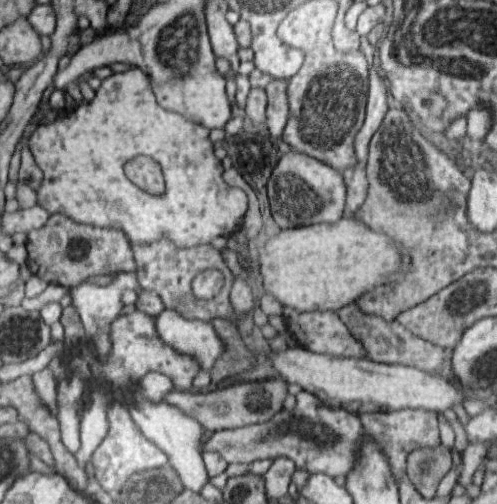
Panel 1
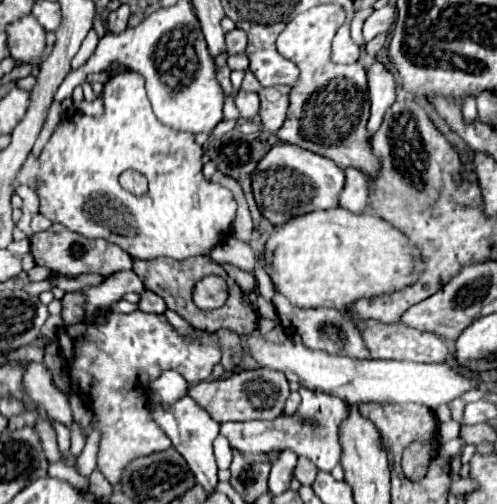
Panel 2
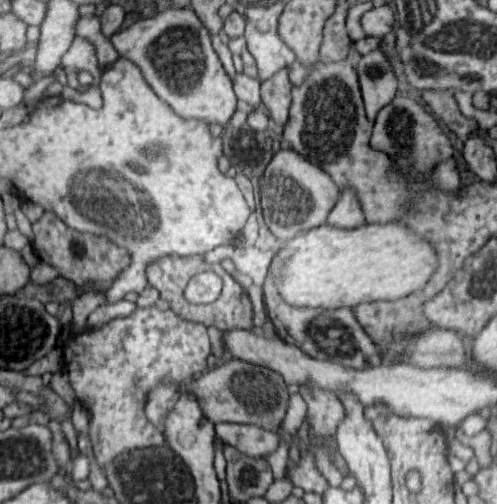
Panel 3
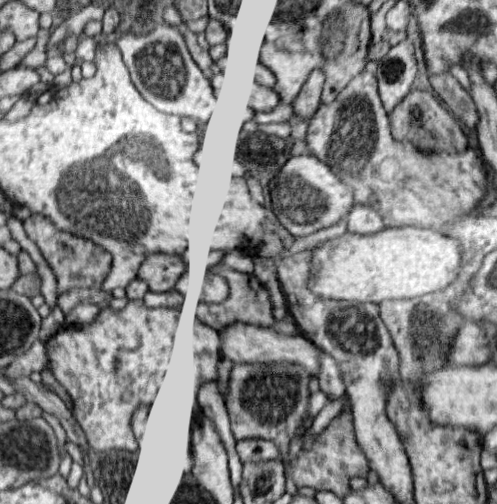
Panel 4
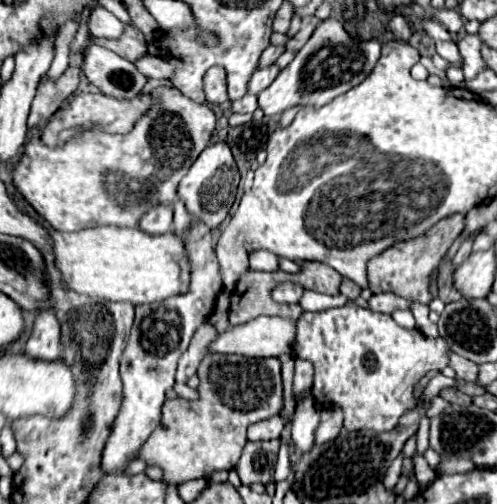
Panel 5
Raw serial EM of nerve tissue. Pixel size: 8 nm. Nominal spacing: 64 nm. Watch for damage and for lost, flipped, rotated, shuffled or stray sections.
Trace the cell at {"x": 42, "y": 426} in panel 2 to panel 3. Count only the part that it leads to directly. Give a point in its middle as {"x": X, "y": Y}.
{"x": 61, "y": 448}

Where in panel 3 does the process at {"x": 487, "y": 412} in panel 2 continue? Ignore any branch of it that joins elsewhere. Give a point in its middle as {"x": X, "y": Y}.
{"x": 473, "y": 426}

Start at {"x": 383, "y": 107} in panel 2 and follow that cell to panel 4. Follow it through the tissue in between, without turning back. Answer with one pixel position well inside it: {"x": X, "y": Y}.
{"x": 396, "y": 74}

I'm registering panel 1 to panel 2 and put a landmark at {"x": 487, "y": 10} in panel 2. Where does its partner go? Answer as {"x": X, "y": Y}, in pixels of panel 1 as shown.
{"x": 479, "y": 15}

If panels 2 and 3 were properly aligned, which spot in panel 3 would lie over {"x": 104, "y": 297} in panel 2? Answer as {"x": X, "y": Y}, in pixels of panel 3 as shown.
{"x": 108, "y": 303}

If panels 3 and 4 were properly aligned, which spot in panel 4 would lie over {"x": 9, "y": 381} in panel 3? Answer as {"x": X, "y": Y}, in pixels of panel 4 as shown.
{"x": 0, "y": 377}

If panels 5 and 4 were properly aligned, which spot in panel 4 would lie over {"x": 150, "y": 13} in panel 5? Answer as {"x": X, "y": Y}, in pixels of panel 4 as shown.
{"x": 370, "y": 1}

